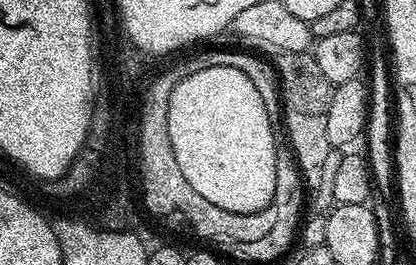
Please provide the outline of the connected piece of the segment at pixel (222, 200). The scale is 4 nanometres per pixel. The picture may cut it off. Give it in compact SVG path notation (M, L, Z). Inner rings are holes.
M199 69L183 77L171 93L167 129L171 149L179 161L179 170L199 197L207 197L211 205L219 205L219 209L227 209L231 213L255 213L271 201L275 193L279 139L272 135L271 127L265 123L265 107L261 107L261 99L257 99L257 91L249 87L249 79L245 79L245 75L237 75L237 71Z

